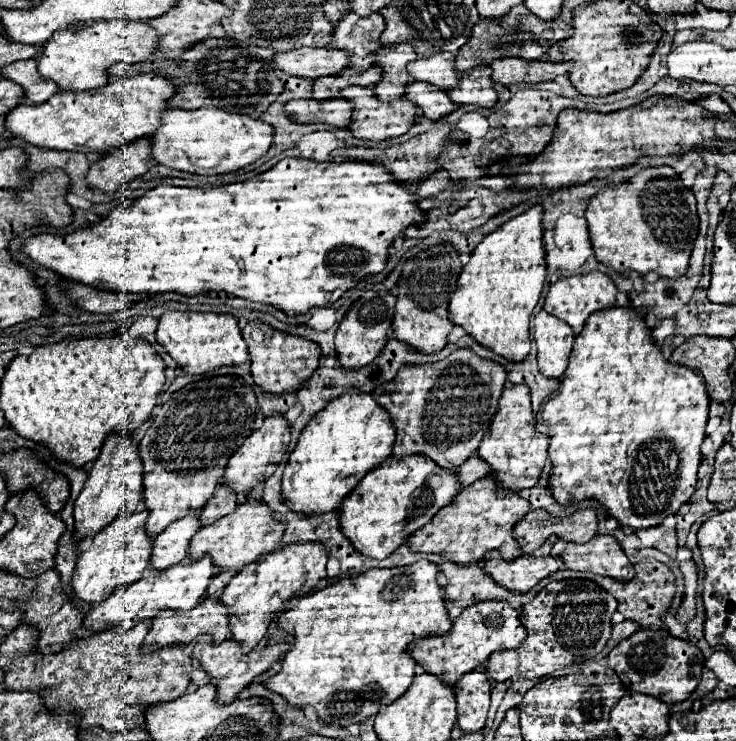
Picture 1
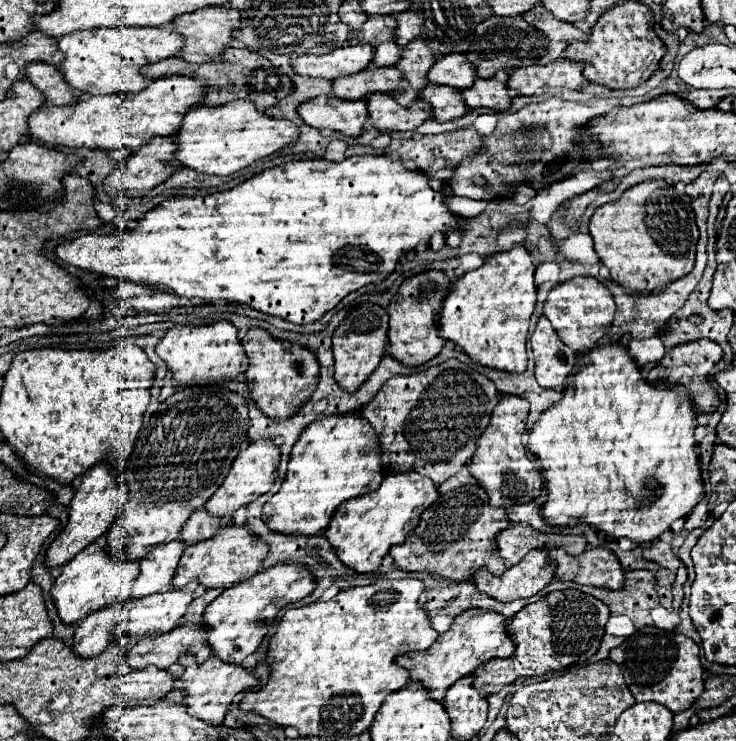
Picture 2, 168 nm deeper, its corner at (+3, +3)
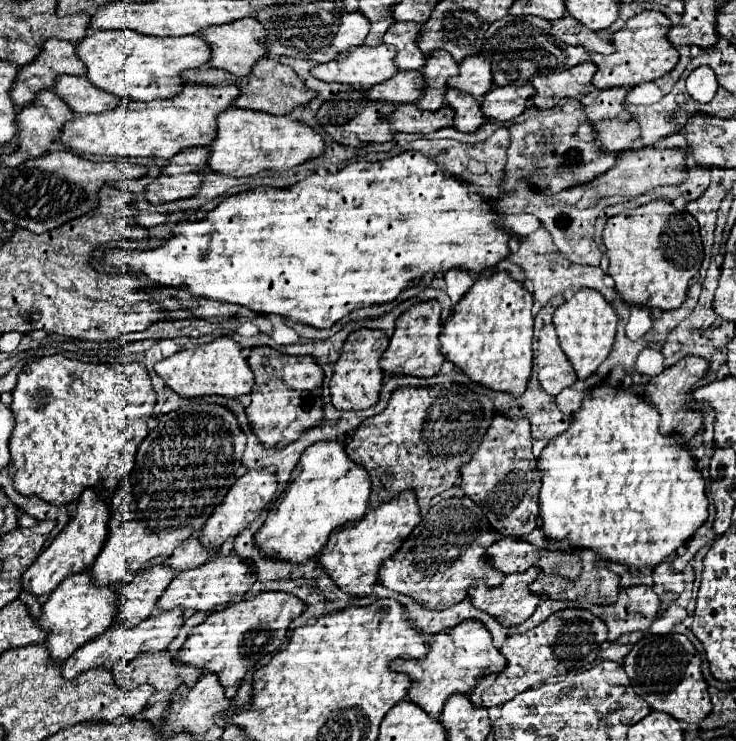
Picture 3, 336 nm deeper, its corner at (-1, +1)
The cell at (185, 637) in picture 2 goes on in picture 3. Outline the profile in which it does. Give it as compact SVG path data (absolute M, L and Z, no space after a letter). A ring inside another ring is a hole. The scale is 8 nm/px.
M161 651L157 655L141 655L141 659L133 659L133 661L118 661L111 668L114 682L117 683L119 689L135 689L143 683L155 687L155 691L165 691L165 693L173 693L175 689L179 689L181 685L191 687L193 683L197 683L197 679L201 677L201 671L193 669L193 667L179 667L181 663L173 661L173 655L169 651Z

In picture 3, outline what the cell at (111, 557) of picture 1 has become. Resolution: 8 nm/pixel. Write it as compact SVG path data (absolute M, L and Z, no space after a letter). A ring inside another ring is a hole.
M87 571L65 577L61 585L47 597L47 603L43 605L37 621L39 627L47 633L45 647L51 659L55 663L63 663L79 647L105 633L113 623L113 603L117 603L115 587L95 587Z

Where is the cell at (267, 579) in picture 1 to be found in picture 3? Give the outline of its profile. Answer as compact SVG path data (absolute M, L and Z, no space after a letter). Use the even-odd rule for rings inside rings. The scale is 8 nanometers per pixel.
M261 593L249 601L235 603L225 611L217 611L217 615L209 615L201 625L191 629L191 635L177 651L175 661L181 665L191 665L219 677L221 687L237 685L247 671L255 669L263 655L275 653L287 641L289 625L295 617L305 611L305 603L301 603L293 595L285 593Z

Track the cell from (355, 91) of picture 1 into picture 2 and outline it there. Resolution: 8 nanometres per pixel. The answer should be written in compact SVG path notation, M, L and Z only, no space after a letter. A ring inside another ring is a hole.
M371 93L367 97L367 109L367 125L377 131L415 131L431 117L431 105L425 101L413 101L409 107L401 107L387 93Z

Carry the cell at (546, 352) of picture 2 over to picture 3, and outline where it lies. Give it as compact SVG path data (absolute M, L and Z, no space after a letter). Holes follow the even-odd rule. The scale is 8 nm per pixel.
M553 325L541 329L535 347L535 361L539 365L539 383L547 395L557 397L565 387L571 387L577 381L573 367L569 367L569 359L565 359L565 353L559 347Z

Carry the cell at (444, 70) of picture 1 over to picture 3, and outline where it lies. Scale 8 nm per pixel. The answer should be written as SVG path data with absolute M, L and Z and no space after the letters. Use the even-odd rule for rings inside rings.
M481 55L465 57L459 63L459 75L449 79L449 87L469 93L475 99L489 93L493 87L493 73L491 73L489 59L481 57Z

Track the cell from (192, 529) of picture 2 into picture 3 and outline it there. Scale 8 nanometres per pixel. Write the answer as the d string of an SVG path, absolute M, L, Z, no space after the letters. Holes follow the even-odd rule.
M197 537L187 539L185 543L181 543L173 555L167 559L167 567L175 569L175 571L185 571L185 569L193 569L193 567L201 567L209 561L209 551L205 547L201 547L201 543L197 541Z

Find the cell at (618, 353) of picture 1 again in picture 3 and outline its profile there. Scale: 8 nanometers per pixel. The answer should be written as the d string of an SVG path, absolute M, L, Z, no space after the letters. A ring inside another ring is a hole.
M607 383L591 389L581 409L573 415L569 431L551 439L537 461L541 473L539 517L543 535L547 539L565 541L575 549L591 549L601 559L635 569L657 567L673 557L707 521L709 507L705 481L681 441L681 435L669 437L659 433L657 409L631 389L609 387Z

